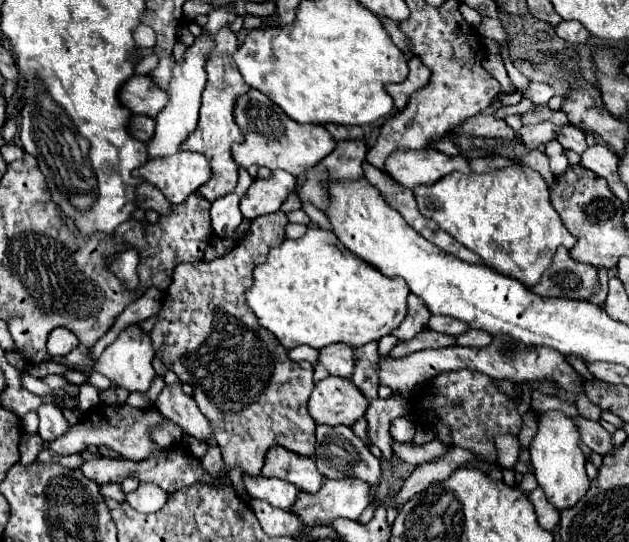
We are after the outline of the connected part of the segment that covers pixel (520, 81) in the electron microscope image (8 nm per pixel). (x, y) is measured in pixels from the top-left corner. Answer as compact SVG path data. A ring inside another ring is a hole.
M499 42L502 52L501 57L503 58L505 68L508 72L508 75L514 84L514 86L517 88L518 91L524 92L528 89L530 81L522 74L520 73L513 65L510 55L508 53L508 44L507 42Z

